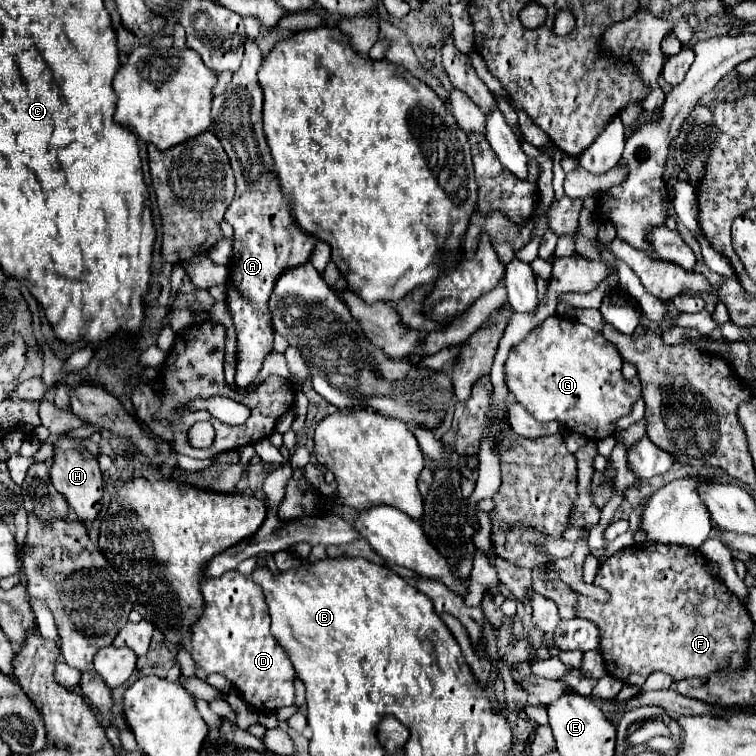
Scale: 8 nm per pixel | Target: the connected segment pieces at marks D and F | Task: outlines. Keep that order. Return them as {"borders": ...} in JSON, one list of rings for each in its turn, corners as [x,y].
{"borders":[[[[238,571],[200,583],[204,611],[192,625],[192,659],[204,673],[224,675],[256,711],[274,711],[294,703],[296,671],[270,633],[270,615],[262,589]]],[[[634,543],[620,553],[608,557],[596,573],[594,585],[606,589],[610,599],[600,603],[590,597],[578,599],[578,617],[594,623],[600,631],[600,655],[604,659],[606,671],[626,685],[644,685],[646,677],[660,669],[670,673],[674,679],[706,677],[720,665],[726,671],[740,671],[746,665],[748,639],[754,633],[754,623],[734,593],[728,593],[726,585],[708,571],[706,557],[696,549],[686,549],[682,545],[664,543]]]]}

